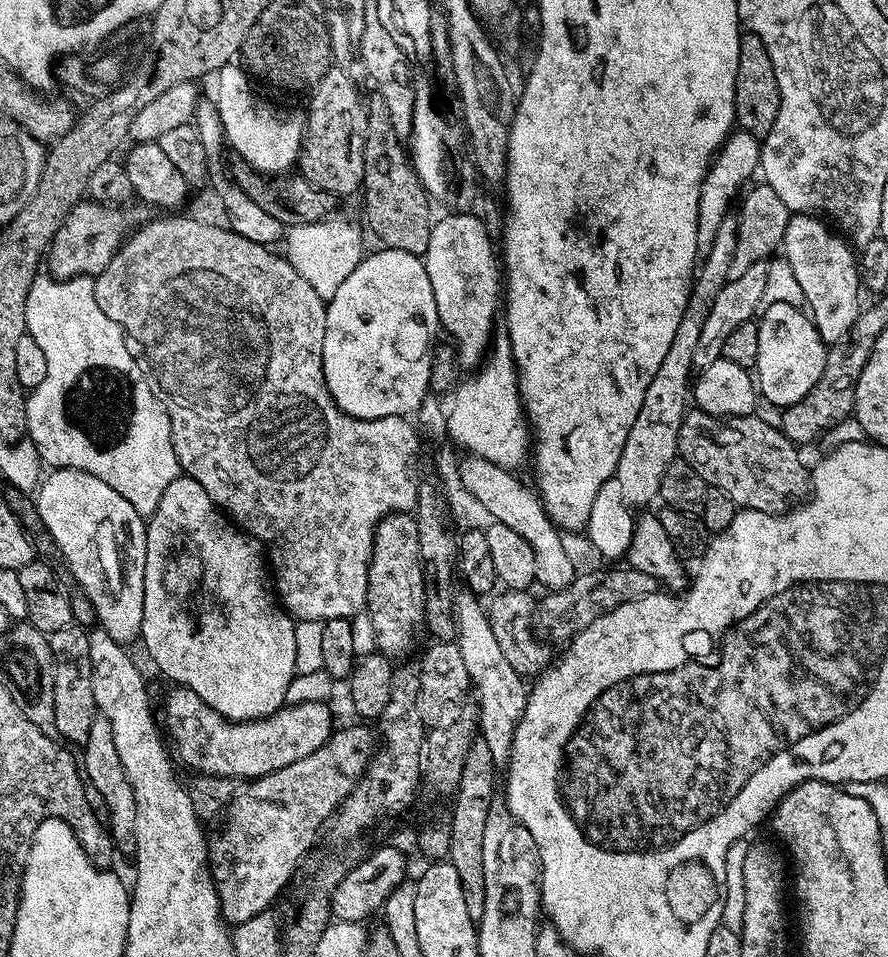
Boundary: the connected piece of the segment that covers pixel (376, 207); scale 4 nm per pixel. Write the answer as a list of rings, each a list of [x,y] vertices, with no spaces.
[[[392,138],[389,144],[380,144],[377,148],[365,147],[364,150],[364,183],[362,185],[362,197],[364,196],[364,216],[368,219],[368,228],[381,241],[385,248],[394,250],[406,250],[406,254],[414,254],[423,257],[429,245],[430,232],[434,223],[432,208],[428,191],[422,186],[418,178],[416,168],[410,159],[409,149],[405,141],[400,138]]]

